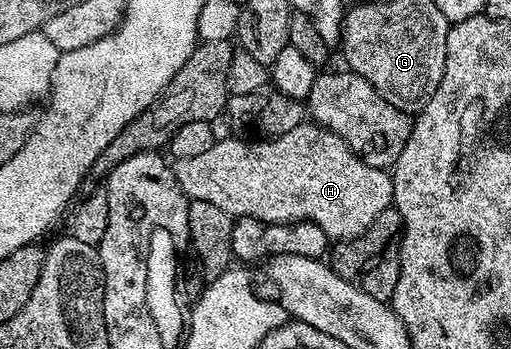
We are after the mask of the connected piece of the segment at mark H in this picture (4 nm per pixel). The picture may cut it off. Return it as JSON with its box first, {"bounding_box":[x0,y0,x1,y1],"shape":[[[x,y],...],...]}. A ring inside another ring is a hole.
{"bounding_box":[174,121,392,241],"shape":[[[311,121],[299,123],[294,129],[279,132],[275,137],[272,137],[276,139],[268,139],[265,143],[247,143],[244,139],[236,138],[217,139],[216,143],[210,149],[206,149],[206,153],[202,153],[198,157],[186,157],[185,159],[175,160],[174,170],[176,180],[189,200],[210,201],[210,205],[218,205],[218,209],[222,209],[227,215],[233,217],[254,217],[263,223],[313,223],[314,225],[318,225],[322,229],[322,233],[326,233],[329,240],[332,241],[347,241],[358,238],[362,233],[366,233],[366,229],[370,229],[372,222],[381,213],[392,207],[391,174],[387,170],[373,167],[372,164],[364,162],[333,131],[327,131],[319,123],[313,123]]]}

